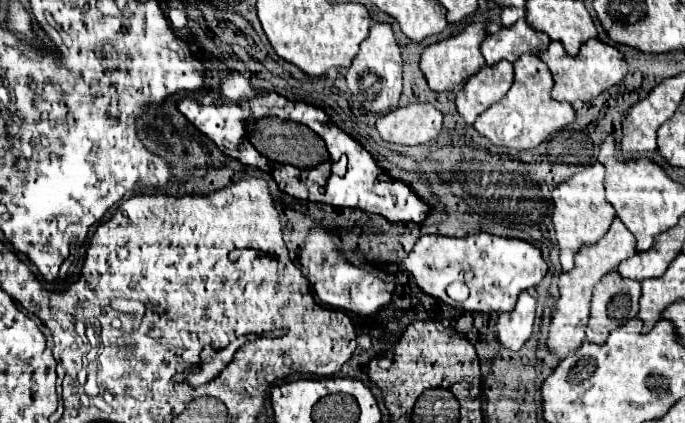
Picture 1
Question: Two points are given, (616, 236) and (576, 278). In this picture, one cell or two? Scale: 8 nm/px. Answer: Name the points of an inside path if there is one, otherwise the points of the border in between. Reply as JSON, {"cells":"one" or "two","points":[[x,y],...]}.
{"cells":"one","points":[[599,263]]}

